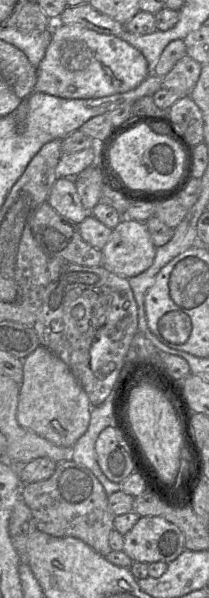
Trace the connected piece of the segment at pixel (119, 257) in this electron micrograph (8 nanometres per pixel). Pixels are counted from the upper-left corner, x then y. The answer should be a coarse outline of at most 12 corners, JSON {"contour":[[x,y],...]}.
{"contour":[[122,218],[101,249],[102,265],[131,278],[153,263],[145,222]]}

